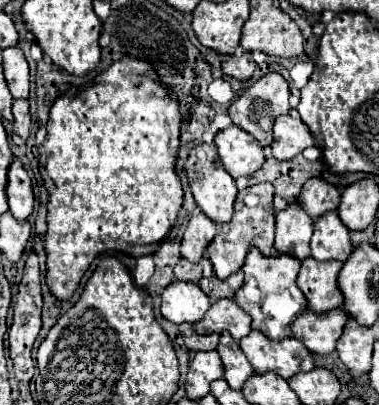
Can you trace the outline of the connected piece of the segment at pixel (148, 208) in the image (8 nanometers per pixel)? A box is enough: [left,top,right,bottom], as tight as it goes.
[38,57,183,301]

